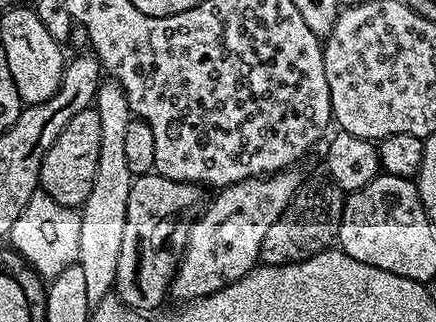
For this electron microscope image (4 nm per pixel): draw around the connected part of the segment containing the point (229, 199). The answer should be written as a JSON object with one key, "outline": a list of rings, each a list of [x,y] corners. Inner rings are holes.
{"outline":[[[296,167],[282,169],[266,177],[251,177],[234,185],[223,186],[217,192],[220,194],[213,201],[211,198],[207,202],[206,208],[190,227],[184,255],[180,259],[180,268],[172,281],[170,293],[173,298],[177,297],[177,302],[187,303],[196,301],[200,297],[214,295],[230,283],[245,277],[251,269],[257,268],[262,251],[262,239],[266,239],[266,231],[270,231],[274,223],[278,223],[282,211],[286,211],[290,199],[294,199],[294,195],[306,180],[305,174],[300,174],[298,170],[299,168]]]}

